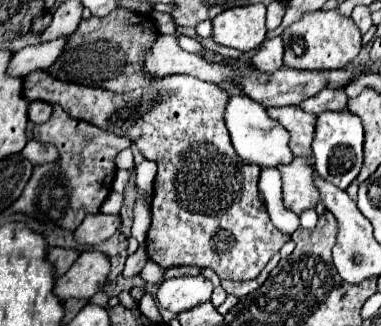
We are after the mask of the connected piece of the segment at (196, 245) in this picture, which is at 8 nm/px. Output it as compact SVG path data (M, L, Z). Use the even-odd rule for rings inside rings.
M37 70L25 76L25 98L29 102L43 100L49 104L59 104L67 114L77 120L85 120L89 124L95 124L97 128L129 138L145 156L145 160L157 164L159 170L155 176L151 202L153 222L147 232L145 248L149 258L161 268L199 266L215 270L219 278L251 280L259 276L271 256L277 254L281 246L289 240L287 234L279 232L271 224L271 218L265 212L263 202L259 200L257 180L261 168L257 168L257 164L245 164L231 146L229 132L223 120L229 96L217 84L203 82L187 74L173 74L153 80L153 84L131 94L115 94L103 88L61 82L49 76L45 70Z

